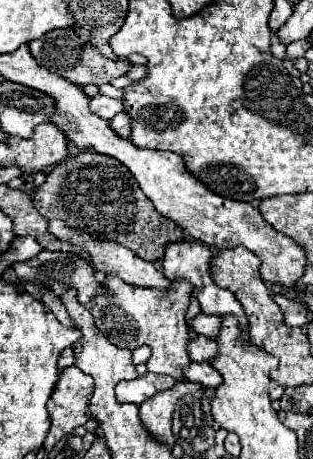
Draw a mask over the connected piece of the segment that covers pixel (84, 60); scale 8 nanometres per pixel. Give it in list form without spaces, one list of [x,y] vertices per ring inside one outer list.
[[[67,26],[63,30],[51,30],[43,38],[37,38],[35,42],[31,42],[29,46],[31,46],[33,58],[41,66],[81,86],[83,84],[97,84],[97,86],[109,84],[111,80],[125,76],[131,70],[131,62],[111,60],[111,58],[105,58],[101,52],[97,52],[95,46],[91,46],[91,32],[77,28],[77,26]]]

